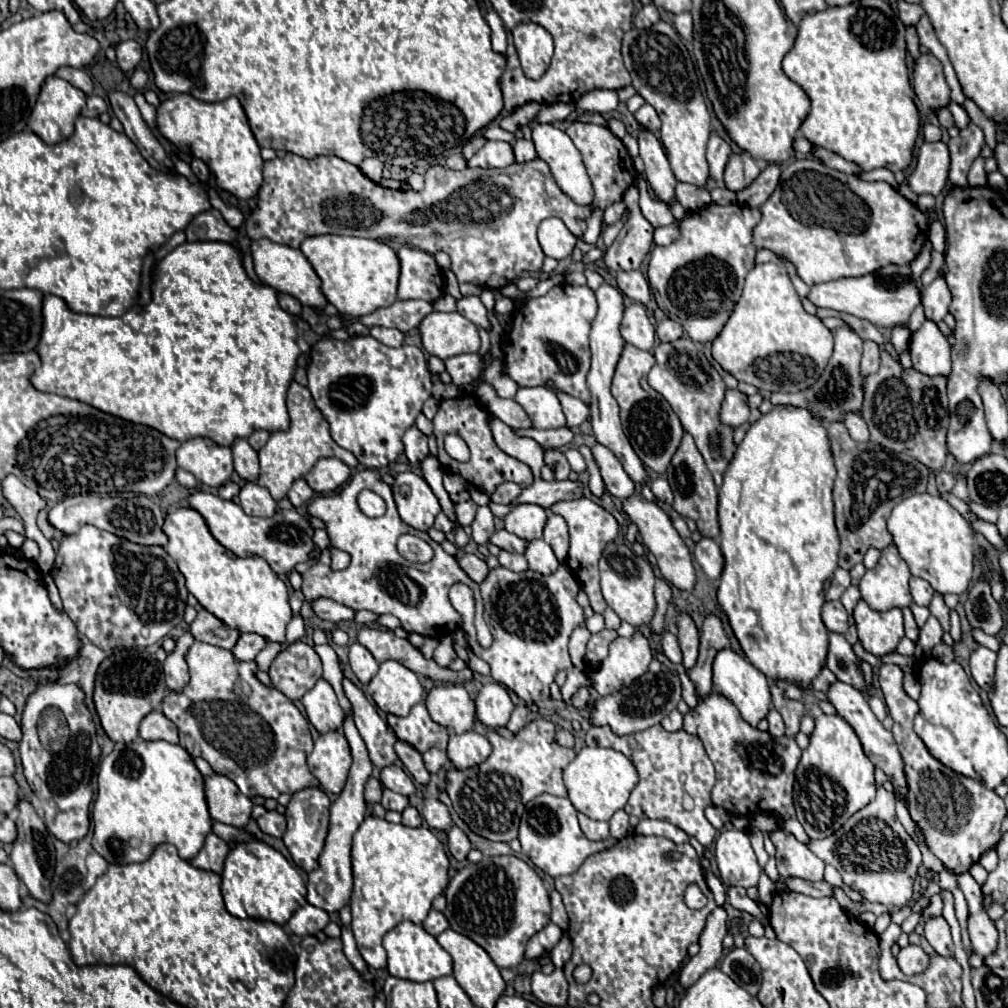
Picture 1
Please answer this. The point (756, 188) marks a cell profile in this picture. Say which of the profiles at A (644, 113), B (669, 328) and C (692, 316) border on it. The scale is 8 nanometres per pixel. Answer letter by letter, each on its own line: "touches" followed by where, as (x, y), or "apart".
A: apart
B: apart
C: touches (747, 205)

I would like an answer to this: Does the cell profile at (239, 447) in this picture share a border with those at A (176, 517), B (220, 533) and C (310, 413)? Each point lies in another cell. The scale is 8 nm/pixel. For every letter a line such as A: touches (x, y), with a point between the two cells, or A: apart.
A: apart
B: apart
C: touches (259, 466)

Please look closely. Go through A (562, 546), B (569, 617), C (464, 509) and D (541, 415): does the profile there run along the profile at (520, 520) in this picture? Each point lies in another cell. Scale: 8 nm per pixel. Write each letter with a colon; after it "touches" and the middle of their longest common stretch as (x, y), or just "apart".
A: touches (544, 524)
B: apart
C: apart
D: apart

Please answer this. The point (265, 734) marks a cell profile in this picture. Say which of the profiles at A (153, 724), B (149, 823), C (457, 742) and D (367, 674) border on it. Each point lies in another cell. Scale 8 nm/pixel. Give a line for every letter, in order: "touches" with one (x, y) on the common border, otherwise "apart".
A: touches (172, 722)
B: touches (186, 750)
C: apart
D: apart

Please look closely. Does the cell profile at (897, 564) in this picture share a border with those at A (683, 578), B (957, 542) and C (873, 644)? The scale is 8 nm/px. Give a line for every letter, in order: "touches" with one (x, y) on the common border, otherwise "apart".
A: apart
B: touches (903, 558)
C: touches (878, 610)

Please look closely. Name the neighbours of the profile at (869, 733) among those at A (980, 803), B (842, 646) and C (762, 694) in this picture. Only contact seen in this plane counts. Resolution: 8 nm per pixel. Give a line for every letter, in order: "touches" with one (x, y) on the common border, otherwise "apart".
A: touches (903, 765)
B: touches (850, 684)
C: apart

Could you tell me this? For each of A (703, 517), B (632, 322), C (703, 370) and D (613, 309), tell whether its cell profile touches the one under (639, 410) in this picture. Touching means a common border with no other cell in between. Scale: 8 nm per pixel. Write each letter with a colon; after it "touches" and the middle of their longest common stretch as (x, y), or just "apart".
A: touches (674, 453)
B: touches (639, 348)
C: touches (662, 394)
D: touches (619, 414)

